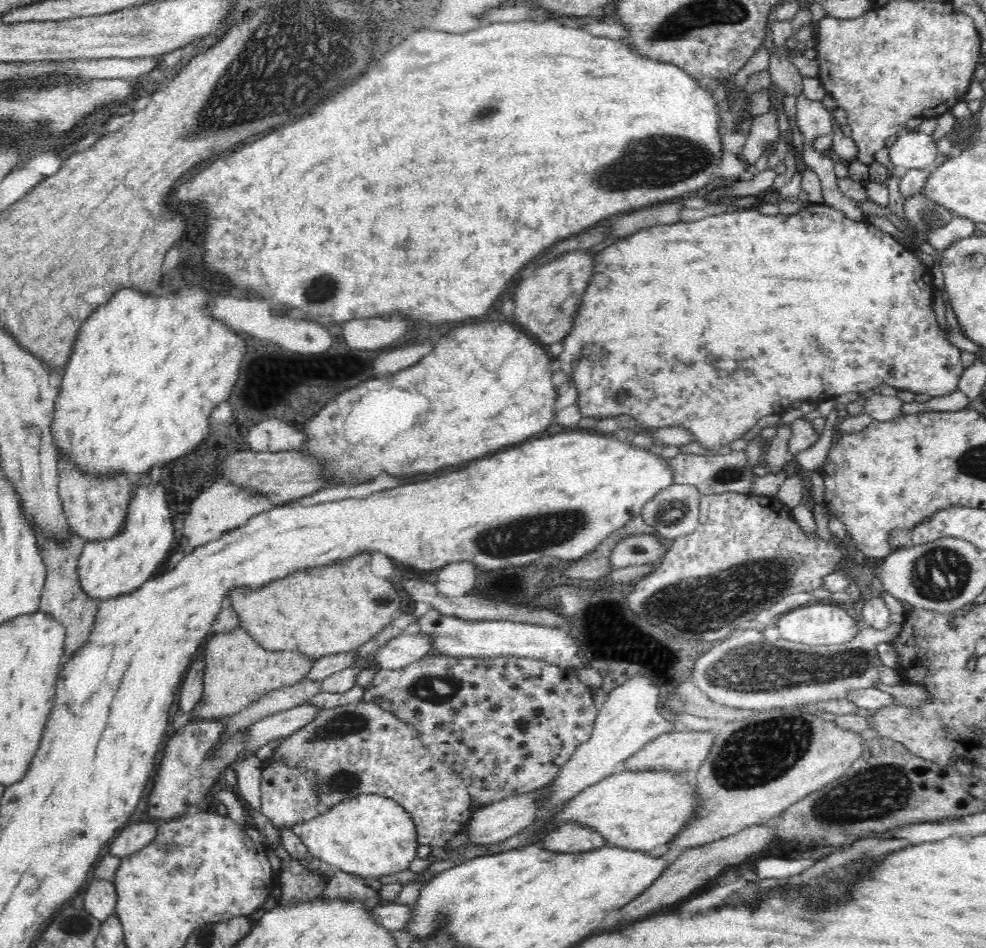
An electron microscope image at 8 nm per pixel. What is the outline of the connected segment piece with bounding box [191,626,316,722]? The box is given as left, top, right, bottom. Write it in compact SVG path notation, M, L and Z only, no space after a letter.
M236 627L229 633L215 633L209 637L204 646L203 694L191 713L191 722L210 721L220 716L236 715L260 698L277 691L282 687L289 687L303 680L312 670L316 659L308 657L298 651L269 651L252 638L248 631Z

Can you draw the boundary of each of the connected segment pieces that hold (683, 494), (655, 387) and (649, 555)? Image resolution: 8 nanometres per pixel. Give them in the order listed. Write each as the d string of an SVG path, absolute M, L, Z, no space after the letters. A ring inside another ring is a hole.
M671 483L644 504L641 515L657 536L675 539L698 528L700 498L694 486Z
M808 203L807 206L802 207L796 214L784 215L775 214L774 216L766 216L758 209L753 207L750 209L739 208L733 212L727 212L718 210L712 213L714 218L710 216L702 218L702 220L696 220L696 222L677 222L669 225L656 225L647 229L639 230L632 233L630 236L620 239L613 245L610 245L599 253L594 255L593 271L591 272L590 280L587 281L587 288L583 290L582 300L579 302L579 308L575 314L574 321L572 322L572 328L567 333L566 339L563 340L563 351L557 356L562 362L562 372L576 384L578 390L580 390L580 413L582 416L618 416L618 414L632 414L640 426L644 430L656 430L656 428L664 428L664 426L682 426L682 428L688 428L690 432L694 432L696 440L706 446L706 448L718 448L720 446L729 446L736 438L742 438L742 434L746 434L748 430L754 428L755 424L758 424L760 418L768 416L768 414L783 414L788 409L788 404L792 400L807 400L810 403L824 401L833 401L833 399L841 394L847 392L862 393L865 395L867 392L878 388L878 386L890 386L899 391L911 391L913 393L928 394L930 397L944 396L952 394L957 391L957 387L964 373L964 366L962 365L961 351L950 342L945 334L945 330L942 330L936 320L936 314L934 313L933 291L935 290L933 285L933 273L931 268L927 267L918 259L918 256L913 250L904 247L904 245L898 243L892 235L888 235L886 232L878 229L875 225L865 223L864 221L855 221L848 218L842 211L834 209L834 207L820 203ZM584 346L600 346L604 352L606 352L606 360L584 360L582 356L582 348ZM726 360L734 360L734 368L722 368L722 364L726 364ZM618 390L628 390L630 392L630 398L626 402L616 402L616 394Z
M640 534L624 538L610 556L614 568L640 566L641 564L659 564L664 554L663 546L653 535Z

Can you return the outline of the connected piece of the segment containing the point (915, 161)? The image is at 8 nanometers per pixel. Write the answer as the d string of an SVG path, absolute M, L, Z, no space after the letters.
M917 130L905 132L889 147L892 164L908 170L934 167L937 154L938 148L932 135Z

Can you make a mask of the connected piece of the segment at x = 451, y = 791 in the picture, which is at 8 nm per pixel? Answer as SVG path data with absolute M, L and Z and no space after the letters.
M353 702L334 708L322 709L317 718L304 725L274 749L272 756L264 761L264 766L283 762L288 766L307 768L315 772L314 791L318 795L318 812L337 807L338 804L359 795L381 795L398 802L409 812L417 829L417 840L424 846L444 847L445 843L464 830L473 814L473 798L450 766L436 758L425 744L419 740L417 729L408 726L401 718L380 705L372 702Z

